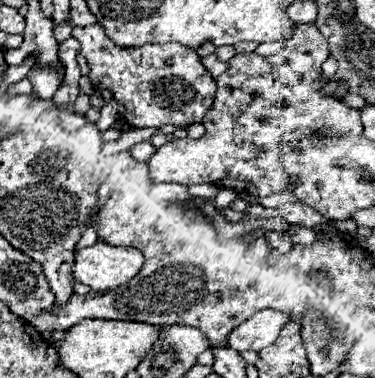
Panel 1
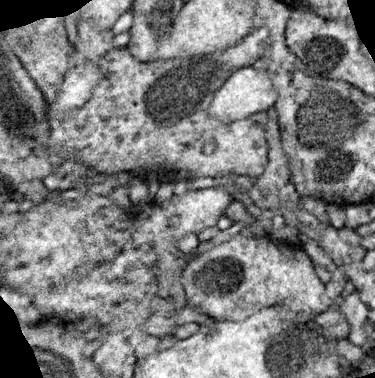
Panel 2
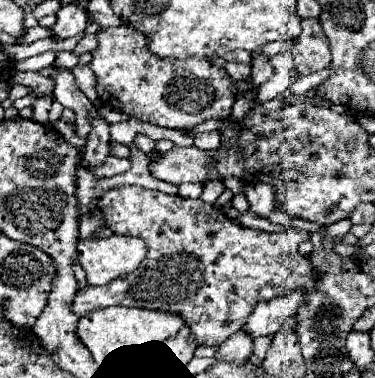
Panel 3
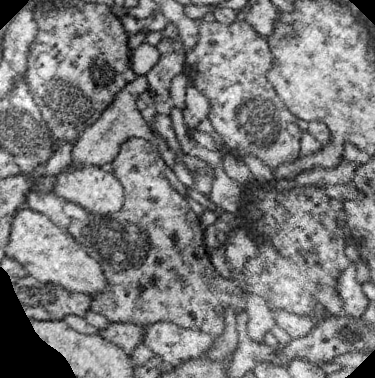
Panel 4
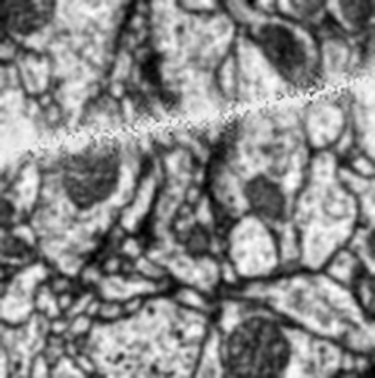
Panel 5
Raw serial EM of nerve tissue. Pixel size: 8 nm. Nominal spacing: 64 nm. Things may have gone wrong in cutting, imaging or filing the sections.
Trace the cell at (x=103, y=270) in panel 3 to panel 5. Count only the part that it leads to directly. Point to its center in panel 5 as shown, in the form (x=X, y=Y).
(x=252, y=250)

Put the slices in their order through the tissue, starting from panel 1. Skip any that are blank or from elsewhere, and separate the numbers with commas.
1, 2, 3, 4, 5

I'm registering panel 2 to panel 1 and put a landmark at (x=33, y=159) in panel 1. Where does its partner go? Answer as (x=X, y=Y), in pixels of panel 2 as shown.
(x=352, y=167)

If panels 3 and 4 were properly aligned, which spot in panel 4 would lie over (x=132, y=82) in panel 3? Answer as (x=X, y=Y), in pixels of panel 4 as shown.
(x=223, y=74)

